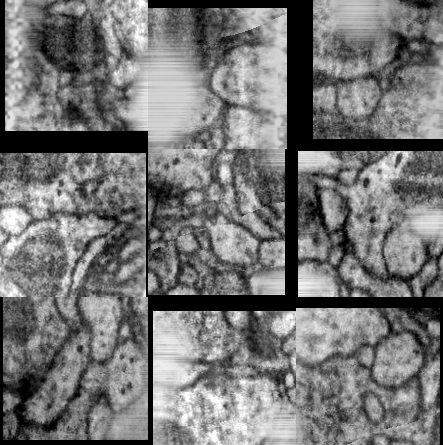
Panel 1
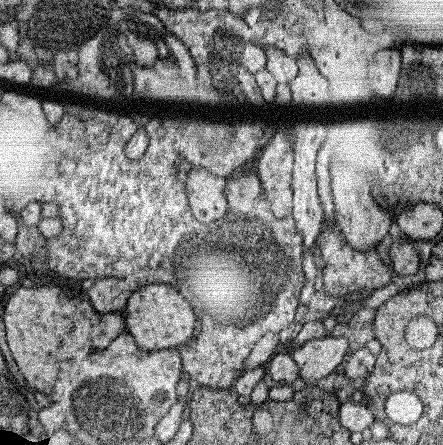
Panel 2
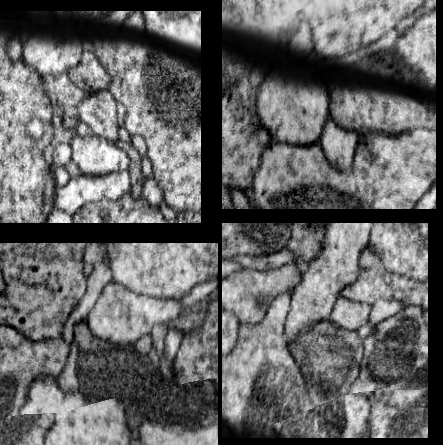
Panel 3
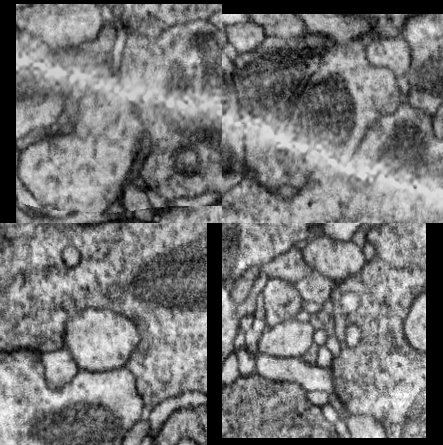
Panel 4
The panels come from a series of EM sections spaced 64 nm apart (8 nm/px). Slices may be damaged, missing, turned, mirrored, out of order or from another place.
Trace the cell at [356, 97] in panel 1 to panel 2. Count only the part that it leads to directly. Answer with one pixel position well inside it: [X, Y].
[206, 200]

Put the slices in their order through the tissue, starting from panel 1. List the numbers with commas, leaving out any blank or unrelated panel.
1, 2, 3, 4

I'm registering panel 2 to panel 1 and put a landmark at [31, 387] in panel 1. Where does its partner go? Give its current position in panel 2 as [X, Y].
[376, 196]

